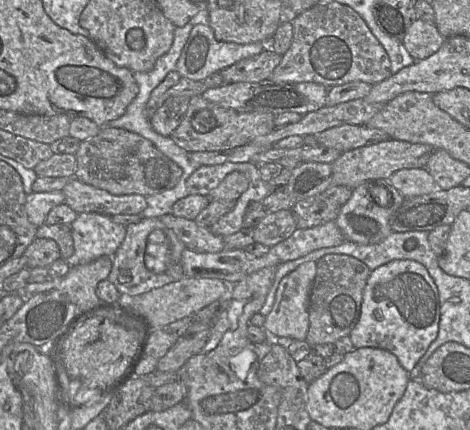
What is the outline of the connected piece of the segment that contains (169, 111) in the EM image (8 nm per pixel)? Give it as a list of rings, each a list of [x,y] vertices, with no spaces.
[[[188,96],[166,98],[150,119],[154,131],[163,136],[171,136],[182,122],[188,109],[189,100]]]

